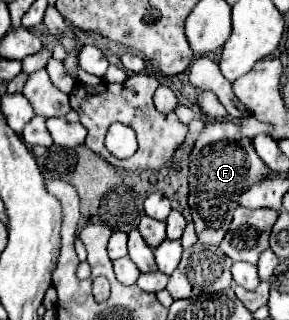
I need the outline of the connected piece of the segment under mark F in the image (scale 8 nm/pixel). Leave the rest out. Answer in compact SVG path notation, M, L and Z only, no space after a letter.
M223 120L223 122L215 122L211 126L205 126L195 142L195 146L191 148L189 154L189 206L191 206L191 214L193 214L193 224L195 224L195 232L201 244L211 244L211 246L219 246L229 224L231 224L231 214L235 210L235 206L239 206L237 198L239 194L251 186L251 182L255 182L255 178L263 178L263 174L267 174L267 166L263 166L263 162L259 162L259 156L255 154L251 140L243 138L239 134L239 126L231 120Z

